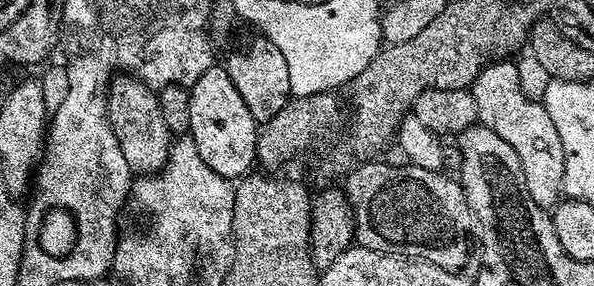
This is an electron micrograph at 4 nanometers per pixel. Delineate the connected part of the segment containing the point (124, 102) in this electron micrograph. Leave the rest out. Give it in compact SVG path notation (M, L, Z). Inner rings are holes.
M131 75L113 76L108 83L108 118L133 174L147 175L163 169L168 162L164 155L164 137L172 141L174 134L162 119L159 99L152 86Z

